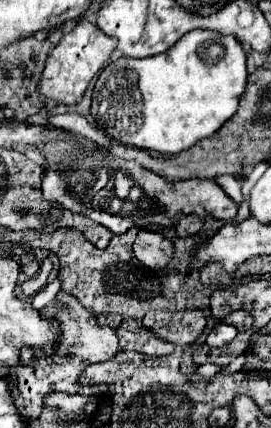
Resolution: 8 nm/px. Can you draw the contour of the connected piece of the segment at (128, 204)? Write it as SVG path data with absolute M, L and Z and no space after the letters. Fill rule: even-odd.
M64 131L66 139L48 141L40 145L44 155L42 191L44 199L68 209L70 213L90 217L92 221L108 227L112 233L126 233L132 227L172 227L182 215L198 213L202 219L214 217L222 221L234 221L238 205L222 191L214 179L186 179L170 183L160 175L146 171L134 161L114 157L108 149L98 143ZM124 185L134 185L134 193L120 193Z

